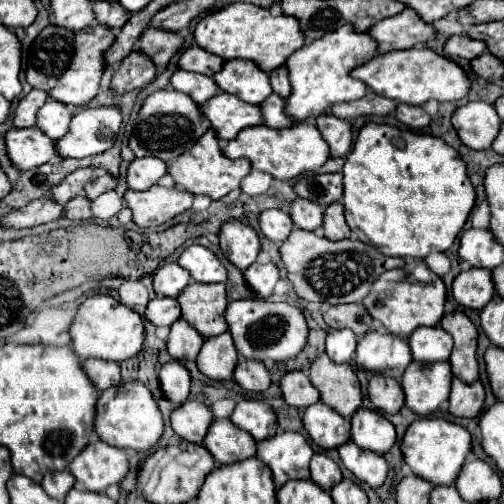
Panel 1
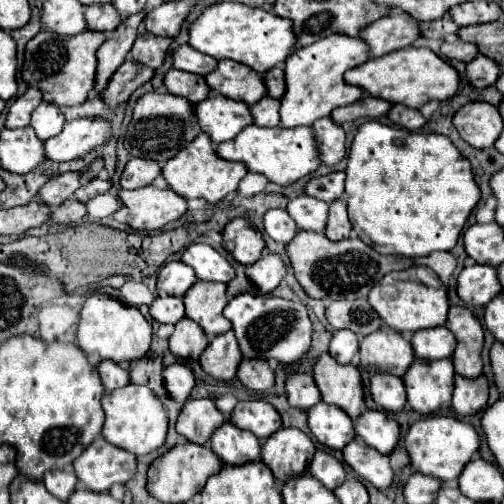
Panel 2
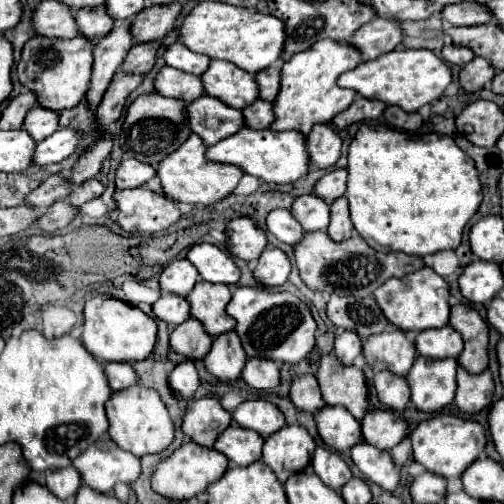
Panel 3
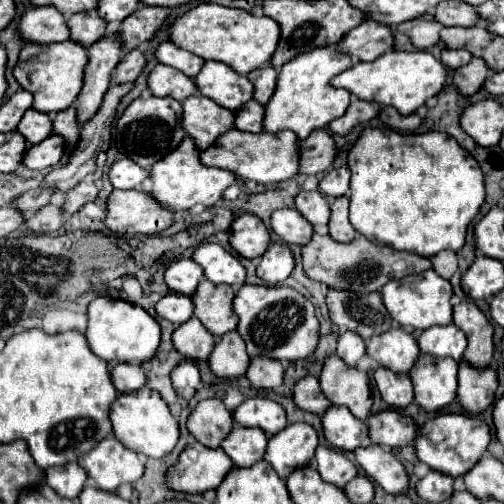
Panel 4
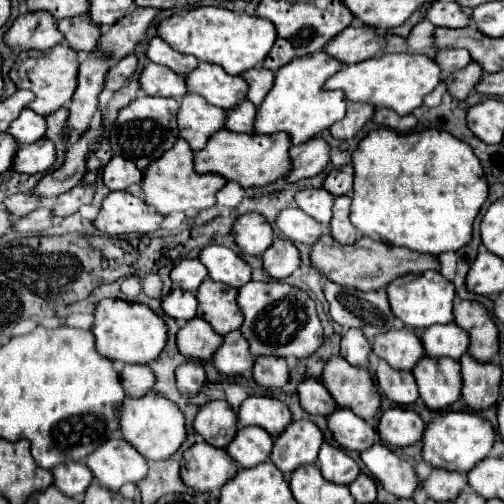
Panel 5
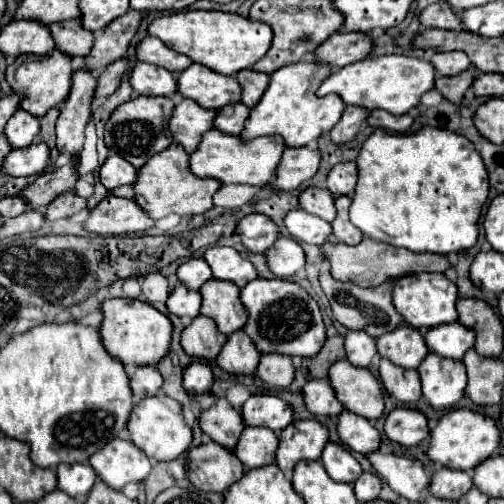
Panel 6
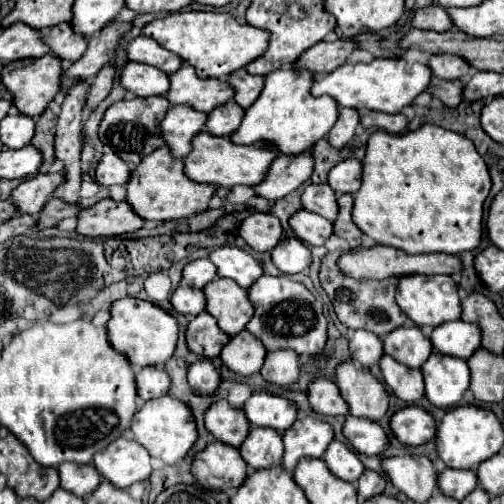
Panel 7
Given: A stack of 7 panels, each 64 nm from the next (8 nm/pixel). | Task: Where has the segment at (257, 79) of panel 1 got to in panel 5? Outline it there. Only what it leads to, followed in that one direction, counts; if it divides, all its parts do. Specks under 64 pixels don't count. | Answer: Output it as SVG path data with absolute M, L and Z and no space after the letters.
M200 62L184 76L184 82L188 94L198 94L208 100L208 104L224 110L236 106L248 94L248 84L244 84L240 76L230 76L216 64Z

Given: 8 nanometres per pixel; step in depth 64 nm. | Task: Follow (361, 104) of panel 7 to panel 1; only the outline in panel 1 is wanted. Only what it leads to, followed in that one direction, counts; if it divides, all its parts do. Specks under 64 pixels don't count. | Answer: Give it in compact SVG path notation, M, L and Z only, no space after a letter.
M408 48L408 50L378 54L370 62L354 68L352 78L364 82L372 92L380 96L412 106L420 106L432 98L438 102L460 100L468 94L470 88L470 80L466 72L458 64L454 64L446 56L436 54L430 48Z

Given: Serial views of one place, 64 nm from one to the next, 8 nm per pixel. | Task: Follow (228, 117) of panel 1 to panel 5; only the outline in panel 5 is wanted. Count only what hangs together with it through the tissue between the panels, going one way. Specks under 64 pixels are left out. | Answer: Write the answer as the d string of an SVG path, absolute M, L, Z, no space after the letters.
M184 96L176 116L178 138L184 138L194 152L204 148L208 136L224 128L224 110L200 100L200 96Z

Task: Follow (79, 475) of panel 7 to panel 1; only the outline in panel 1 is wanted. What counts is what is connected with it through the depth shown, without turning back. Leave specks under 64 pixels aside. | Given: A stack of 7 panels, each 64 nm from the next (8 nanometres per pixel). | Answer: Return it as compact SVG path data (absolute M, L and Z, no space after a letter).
M64 470L64 472L48 472L48 476L44 476L42 480L42 488L48 492L48 496L64 502L66 494L70 492L70 488L74 486L74 476Z

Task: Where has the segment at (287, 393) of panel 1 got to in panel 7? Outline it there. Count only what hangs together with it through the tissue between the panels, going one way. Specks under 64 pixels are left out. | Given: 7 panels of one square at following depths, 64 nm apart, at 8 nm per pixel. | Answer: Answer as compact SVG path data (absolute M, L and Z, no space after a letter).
M318 378L308 386L310 404L314 412L322 416L348 416L348 404L340 394L340 388L326 378Z

